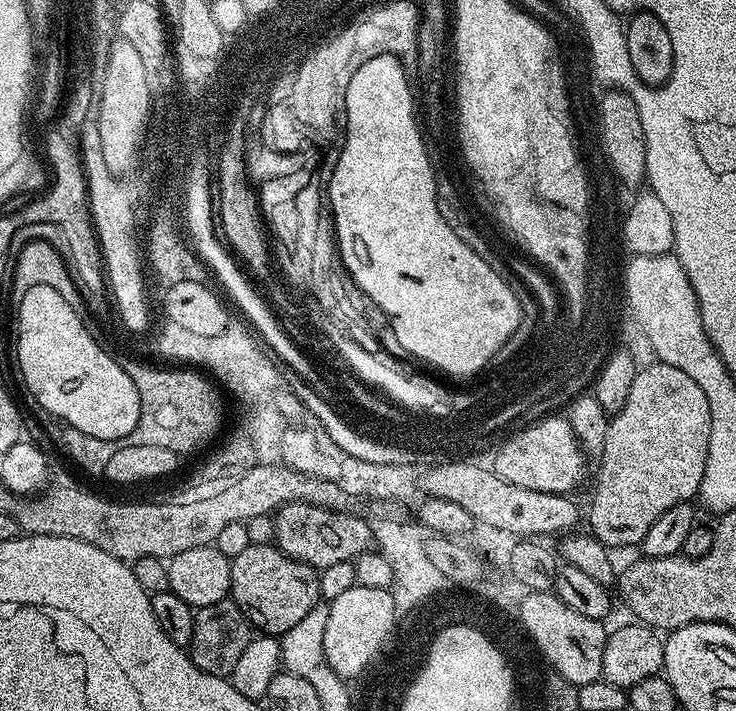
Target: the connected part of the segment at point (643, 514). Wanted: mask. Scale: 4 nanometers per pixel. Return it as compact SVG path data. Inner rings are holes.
M662 363L643 365L634 382L630 382L630 394L626 394L622 410L611 413L608 422L606 442L598 457L600 469L596 472L592 505L586 508L586 524L588 520L591 535L609 550L639 545L646 536L646 530L650 530L650 526L654 526L670 506L691 501L699 493L709 450L710 402L706 402L706 394L702 394L698 382L694 382L690 374L678 370L678 366Z

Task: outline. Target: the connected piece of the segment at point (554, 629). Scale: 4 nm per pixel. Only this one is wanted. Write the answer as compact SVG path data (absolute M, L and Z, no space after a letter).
M551 591L547 596L532 596L524 603L523 612L533 635L543 644L548 656L559 664L561 672L581 684L601 679L602 654L608 641L608 632L601 621L585 618L578 610L570 610L570 606Z

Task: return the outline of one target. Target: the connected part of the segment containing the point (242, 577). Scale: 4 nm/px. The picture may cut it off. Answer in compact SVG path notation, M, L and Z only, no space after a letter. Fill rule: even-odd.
M248 543L242 554L231 557L231 562L230 598L242 610L253 629L261 633L279 638L298 626L315 604L321 603L317 569L290 558L272 544Z

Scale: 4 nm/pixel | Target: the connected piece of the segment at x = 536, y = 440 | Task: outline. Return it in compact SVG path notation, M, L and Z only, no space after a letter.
M563 415L548 416L521 432L516 432L496 452L490 468L498 478L514 486L526 486L526 490L539 492L571 493L572 487L584 476L585 453L576 441L572 427Z

